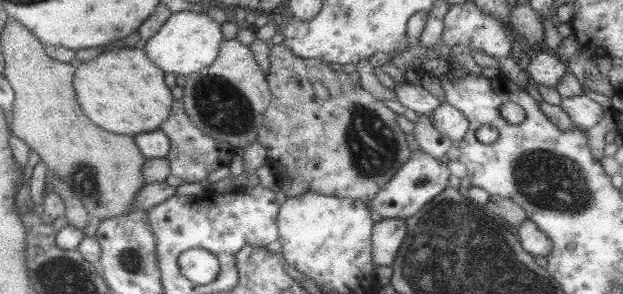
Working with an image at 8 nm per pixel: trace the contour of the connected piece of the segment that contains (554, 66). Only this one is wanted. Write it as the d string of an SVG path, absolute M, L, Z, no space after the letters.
M542 51L536 54L536 58L530 61L525 61L524 70L536 85L543 85L546 87L556 87L561 81L561 78L564 77L568 72L565 59L560 58L552 51Z

